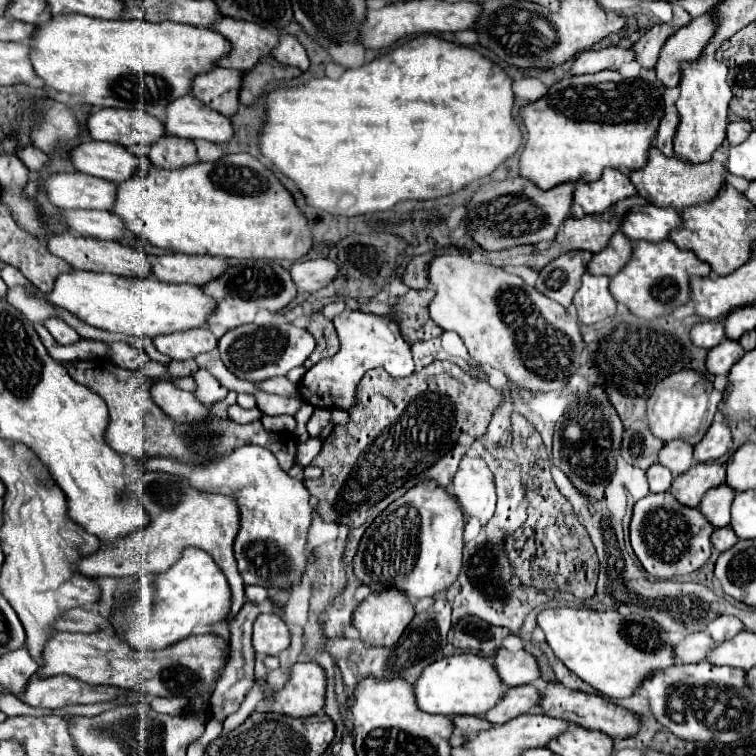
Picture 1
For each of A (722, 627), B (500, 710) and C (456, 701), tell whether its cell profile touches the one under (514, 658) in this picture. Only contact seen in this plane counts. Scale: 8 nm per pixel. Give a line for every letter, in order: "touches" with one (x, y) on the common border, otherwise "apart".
A: apart
B: touches (519, 685)
C: touches (497, 673)

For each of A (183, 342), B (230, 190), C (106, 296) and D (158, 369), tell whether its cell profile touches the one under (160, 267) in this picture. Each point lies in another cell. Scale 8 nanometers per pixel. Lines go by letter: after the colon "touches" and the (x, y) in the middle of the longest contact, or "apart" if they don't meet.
A: apart
B: touches (199, 254)
C: touches (175, 283)
D: apart

